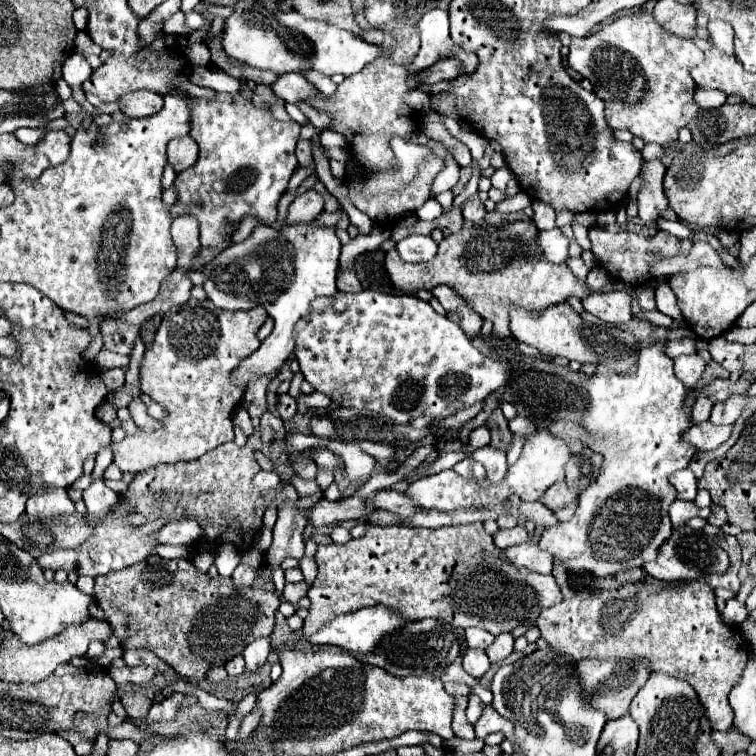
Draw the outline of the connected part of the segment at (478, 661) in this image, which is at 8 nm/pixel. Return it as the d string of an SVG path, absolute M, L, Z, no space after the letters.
M468 650L466 656L464 656L464 670L474 676L474 678L480 678L486 674L486 670L490 668L490 660L486 656L484 650Z

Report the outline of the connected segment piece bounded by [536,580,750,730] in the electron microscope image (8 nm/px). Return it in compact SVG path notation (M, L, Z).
M646 582L624 584L618 590L602 592L578 592L568 600L562 600L556 606L544 608L536 620L536 626L542 632L542 638L560 654L568 658L644 658L650 662L652 672L664 672L674 678L686 680L698 694L700 702L706 708L706 716L712 724L712 730L732 728L734 712L728 704L728 694L738 684L742 670L748 662L748 646L740 630L726 626L720 620L714 602L714 590L704 582L690 582L678 588L658 588Z

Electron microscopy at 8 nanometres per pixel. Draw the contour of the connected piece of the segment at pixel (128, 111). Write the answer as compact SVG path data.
M136 90L122 96L122 112L130 118L142 118L152 116L164 106L164 100L160 94L150 90Z

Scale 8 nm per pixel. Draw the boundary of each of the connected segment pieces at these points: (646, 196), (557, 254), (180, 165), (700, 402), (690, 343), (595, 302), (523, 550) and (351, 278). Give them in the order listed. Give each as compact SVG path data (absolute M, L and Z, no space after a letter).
M652 160L644 168L642 182L644 186L638 192L638 218L644 224L658 222L662 218L662 212L668 208L668 198L664 196L662 178L664 178L664 164L660 160Z
M554 228L548 232L538 232L538 246L542 250L542 256L552 264L562 264L568 258L568 238L562 234L562 230Z
M186 136L186 138L174 138L168 144L168 164L176 170L182 172L190 168L198 160L198 144Z
M698 396L698 398L696 398L696 404L694 404L694 408L692 408L692 414L690 414L692 422L694 422L694 424L706 422L706 420L710 418L710 410L712 410L712 402L710 402L706 396Z
M680 338L680 340L670 340L666 344L666 354L670 358L682 356L682 354L696 354L696 340L692 338Z
M612 291L610 294L594 292L582 300L582 306L586 312L594 314L606 324L624 324L632 320L630 310L630 294L624 291Z
M524 542L518 546L512 546L504 550L504 556L508 562L512 562L518 568L528 568L540 574L550 574L552 572L552 556L538 548L534 542Z
M350 270L350 272L340 272L336 284L338 284L338 290L340 290L340 292L360 292L360 290L362 290L360 280L356 278L356 272L354 272L354 270Z

